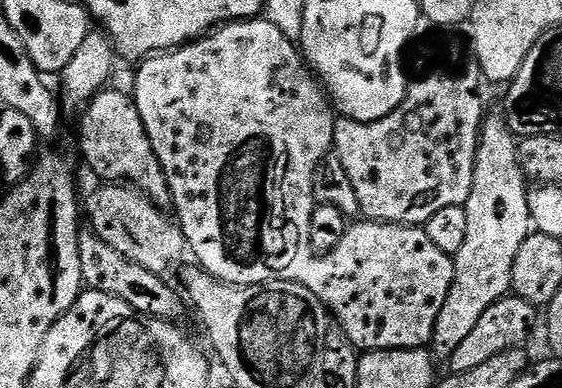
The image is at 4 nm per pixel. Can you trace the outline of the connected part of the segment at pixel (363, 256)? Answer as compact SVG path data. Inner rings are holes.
M259 16L244 18L241 22L228 22L219 25L213 32L195 38L176 50L155 53L145 59L137 67L136 88L133 92L134 103L140 112L140 120L148 132L148 140L152 140L152 152L156 160L160 160L160 168L170 185L172 210L176 215L178 227L186 238L189 253L194 253L193 261L201 266L207 274L217 278L227 286L253 286L268 282L294 282L303 286L310 293L311 299L323 302L334 313L336 321L342 325L341 333L349 345L362 352L371 350L420 350L429 347L434 340L434 329L437 326L441 309L448 300L448 294L454 284L454 259L449 254L440 252L432 240L428 240L422 226L397 226L391 222L372 222L361 220L349 227L340 240L340 244L332 252L319 254L310 243L310 229L312 228L312 212L316 205L314 201L314 172L315 163L302 163L302 146L333 147L335 111L332 103L319 79L315 77L302 51L289 38L272 24L269 18Z

